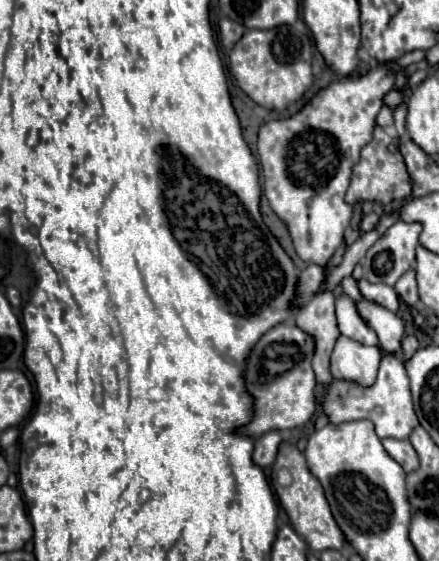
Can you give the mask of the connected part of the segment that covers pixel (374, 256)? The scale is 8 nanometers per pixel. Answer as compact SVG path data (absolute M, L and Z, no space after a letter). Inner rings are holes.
M398 220L378 242L366 252L362 268L368 282L382 282L394 286L396 280L414 264L414 248L418 246L420 222Z

